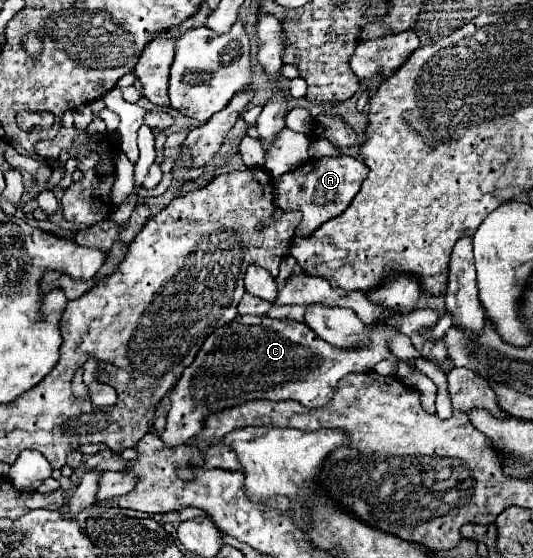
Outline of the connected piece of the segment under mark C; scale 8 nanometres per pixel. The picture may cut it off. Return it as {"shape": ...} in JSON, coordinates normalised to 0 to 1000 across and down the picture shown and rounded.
{"shape":[[[475,563],[445,566],[426,584],[388,602],[373,634],[366,638],[366,649],[351,656],[351,663],[343,667],[343,674],[321,699],[321,735],[313,742],[313,767],[302,778],[306,796],[340,799],[381,771],[385,749],[392,742],[437,731],[456,720],[486,717],[486,713],[490,717],[557,717],[576,731],[614,728],[614,720],[621,720],[632,699],[632,688],[644,674],[659,667],[696,667],[707,649],[734,642],[730,609],[745,602],[749,591],[719,573],[692,581],[689,591],[692,591],[692,609],[696,609],[692,620],[640,627],[621,616],[610,616],[610,609],[602,609],[591,595],[580,595],[576,581],[557,577],[557,573],[512,573],[501,566],[475,566]]]}

